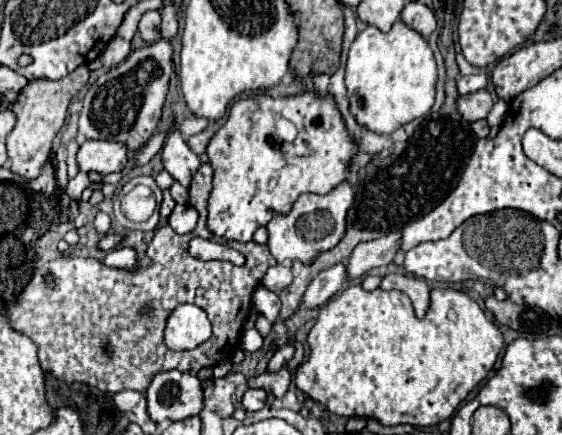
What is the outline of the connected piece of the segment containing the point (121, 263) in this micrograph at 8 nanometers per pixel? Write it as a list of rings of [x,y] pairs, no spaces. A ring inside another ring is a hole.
[[[129,246],[115,248],[107,252],[105,264],[111,268],[123,268],[123,270],[135,270],[137,268],[137,252]]]

